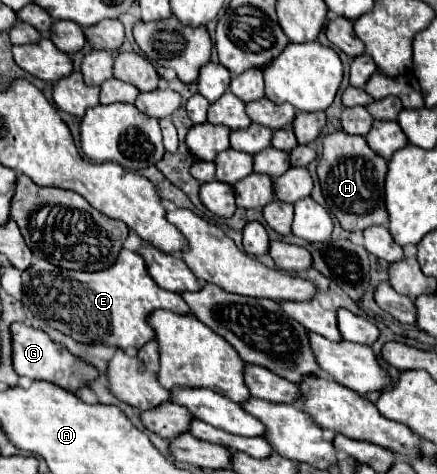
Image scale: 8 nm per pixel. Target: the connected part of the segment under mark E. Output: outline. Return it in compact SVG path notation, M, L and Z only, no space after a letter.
M120 249L118 259L104 271L68 271L44 259L38 259L22 273L22 303L36 319L72 337L80 343L102 343L118 349L140 349L154 339L154 331L146 323L146 315L154 309L168 309L174 313L190 313L188 305L178 293L164 291L148 275L144 259Z

